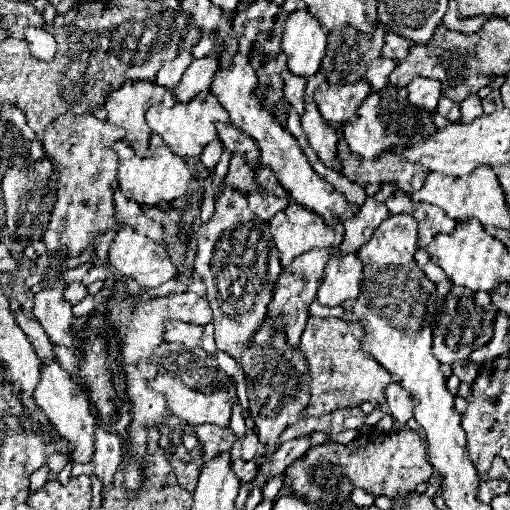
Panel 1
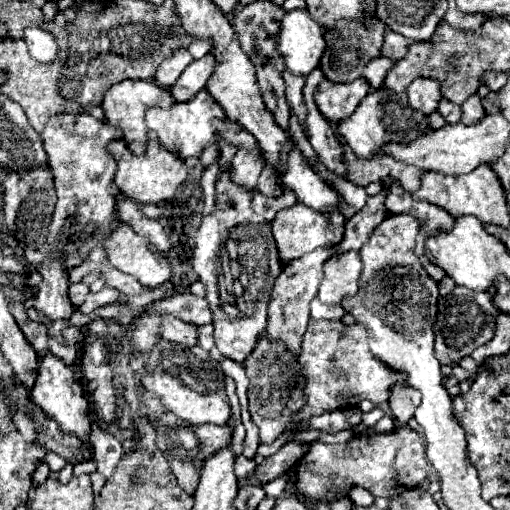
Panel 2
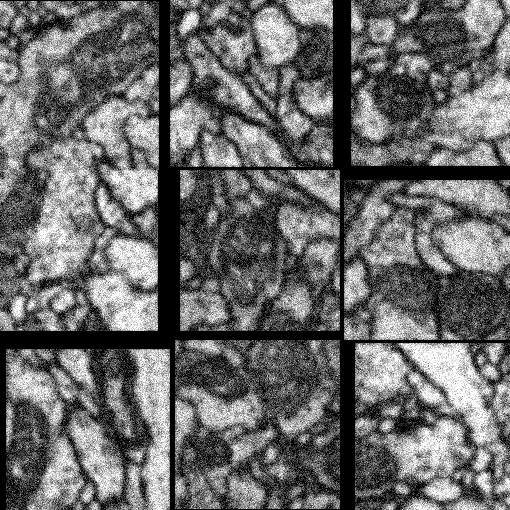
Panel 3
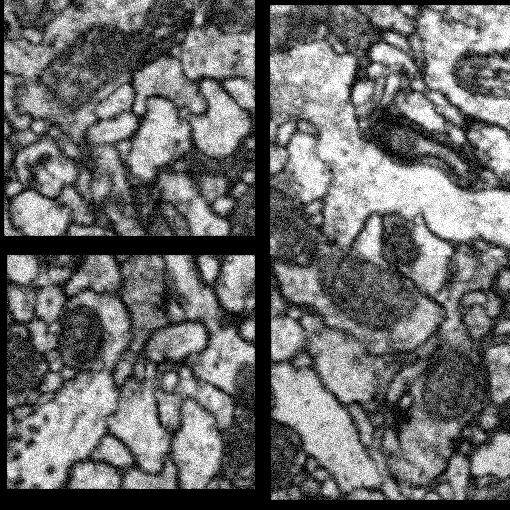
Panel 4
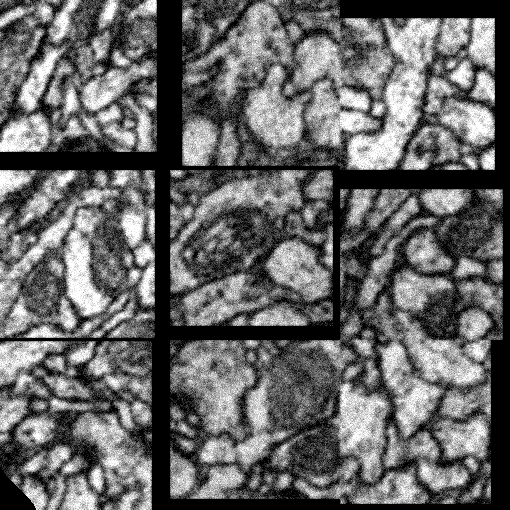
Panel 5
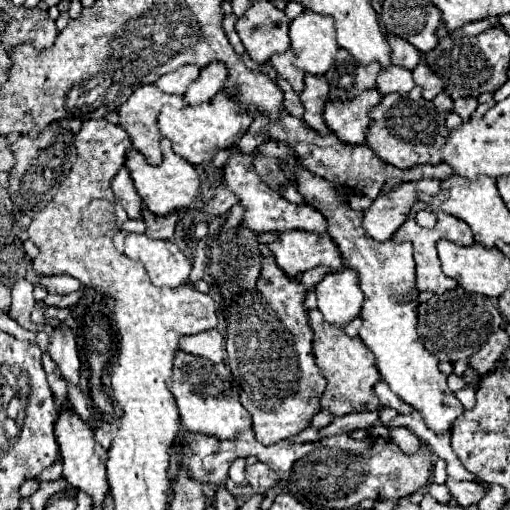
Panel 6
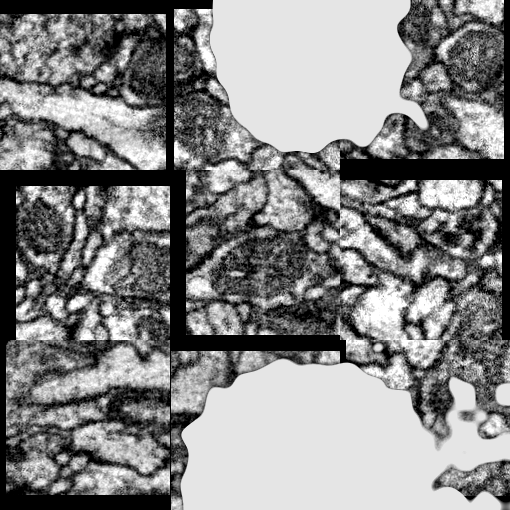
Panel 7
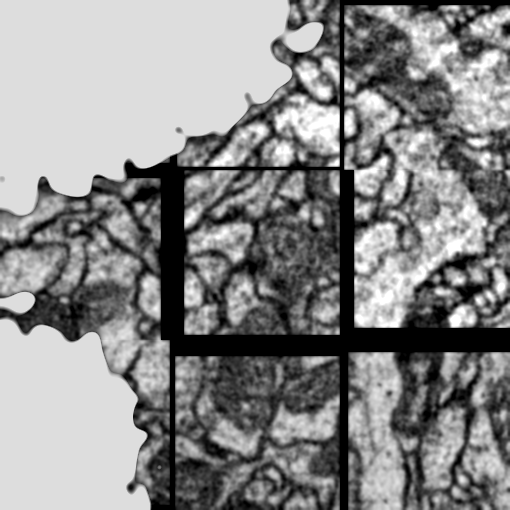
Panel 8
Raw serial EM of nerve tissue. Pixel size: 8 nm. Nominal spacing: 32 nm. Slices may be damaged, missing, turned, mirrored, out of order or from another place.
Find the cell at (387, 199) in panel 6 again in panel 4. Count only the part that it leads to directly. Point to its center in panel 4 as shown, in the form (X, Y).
(177, 342)

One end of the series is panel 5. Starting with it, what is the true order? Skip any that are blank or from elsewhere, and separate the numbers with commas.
5, 2, 1, 7, 3, 8, 4, 6

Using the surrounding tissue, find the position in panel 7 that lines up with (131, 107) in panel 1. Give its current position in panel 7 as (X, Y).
(422, 345)

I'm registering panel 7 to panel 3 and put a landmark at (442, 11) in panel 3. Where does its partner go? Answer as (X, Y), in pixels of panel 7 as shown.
(438, 14)

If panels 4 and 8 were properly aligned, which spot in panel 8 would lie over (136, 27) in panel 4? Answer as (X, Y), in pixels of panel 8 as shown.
(413, 75)

